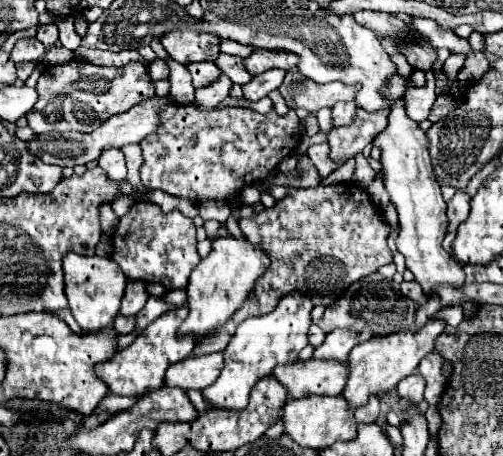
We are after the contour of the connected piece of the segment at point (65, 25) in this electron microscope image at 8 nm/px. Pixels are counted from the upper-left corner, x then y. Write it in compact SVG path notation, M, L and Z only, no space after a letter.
M66 16L66 17L58 17L56 20L56 25L59 30L59 39L61 44L71 50L75 51L81 43L81 37L76 33L74 27L74 17Z

